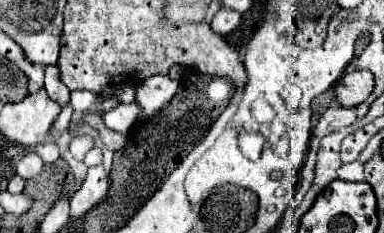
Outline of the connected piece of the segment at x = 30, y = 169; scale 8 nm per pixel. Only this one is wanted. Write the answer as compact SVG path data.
M26 154L16 162L16 174L28 180L28 178L34 178L42 170L42 166L44 166L42 158L38 158L36 154Z

